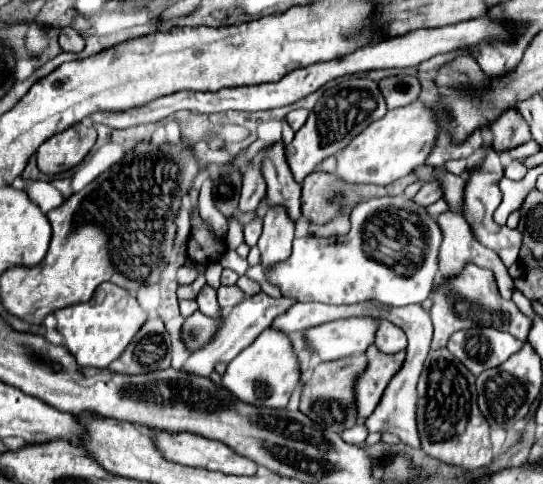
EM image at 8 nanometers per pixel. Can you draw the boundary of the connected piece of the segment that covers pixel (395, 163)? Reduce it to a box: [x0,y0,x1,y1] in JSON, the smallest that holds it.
[334,101,438,185]

